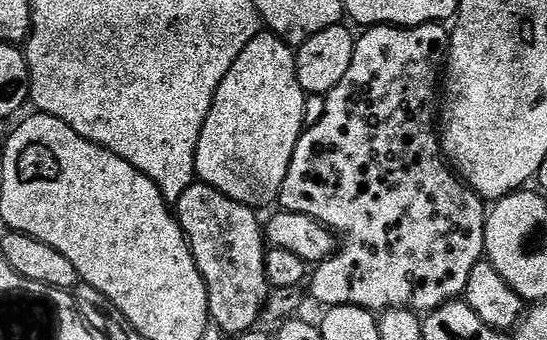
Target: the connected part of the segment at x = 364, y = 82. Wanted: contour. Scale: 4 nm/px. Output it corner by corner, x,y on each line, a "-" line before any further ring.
424,23
418,27
382,25
362,30
360,33
362,35
356,36
353,45
351,69
347,69
343,81
339,81
339,85
335,85
335,89
331,89
325,96
323,117
319,117
315,125
306,127
301,133
301,139
295,145
287,177
281,186
279,203
284,210
315,217
315,221
319,221
339,236
339,249
333,252
330,259
316,264
307,279
307,291
309,287
314,301
322,303
322,308
355,305
374,313
394,309
428,313
434,311
436,307
442,307
444,303
452,303
464,296
467,277
471,277
471,269
485,255
486,200
472,191
469,184
455,174
454,168
447,162
441,150
439,131
435,126
435,108
439,103
439,80
442,78
443,64
449,54
451,31
448,26
441,23

